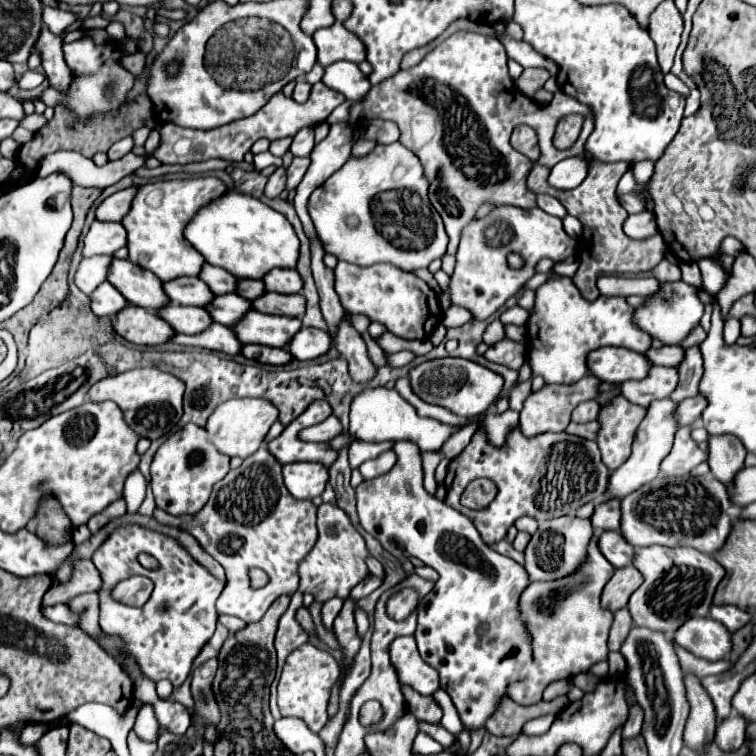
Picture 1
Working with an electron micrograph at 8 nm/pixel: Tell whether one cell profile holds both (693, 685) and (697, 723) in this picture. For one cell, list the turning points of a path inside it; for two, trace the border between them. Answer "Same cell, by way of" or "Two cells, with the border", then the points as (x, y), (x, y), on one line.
Same cell, by way of (697, 704)

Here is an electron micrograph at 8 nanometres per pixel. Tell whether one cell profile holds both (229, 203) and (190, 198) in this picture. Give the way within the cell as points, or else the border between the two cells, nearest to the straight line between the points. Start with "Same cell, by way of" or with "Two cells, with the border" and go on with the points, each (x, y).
Two cells, with the border (206, 263), (204, 256), (185, 239), (185, 229), (190, 220), (202, 208), (211, 204), (214, 200), (219, 200), (229, 191)

